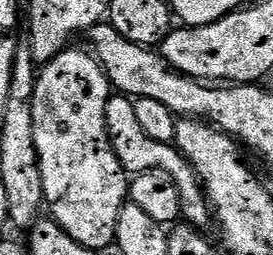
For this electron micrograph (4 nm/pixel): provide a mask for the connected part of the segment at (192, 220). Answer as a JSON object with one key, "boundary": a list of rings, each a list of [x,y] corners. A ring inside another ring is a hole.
{"boundary":[[[113,93],[106,104],[108,139],[114,148],[114,152],[120,157],[120,162],[124,165],[125,171],[132,176],[147,170],[170,172],[170,176],[174,176],[174,184],[178,184],[183,221],[189,226],[204,228],[204,225],[210,222],[210,207],[208,197],[204,194],[200,175],[196,173],[196,170],[184,158],[184,155],[176,149],[175,145],[150,140],[150,136],[146,136],[146,132],[142,132],[142,128],[138,124],[138,116],[134,116],[132,104],[133,99],[117,93]]]}

